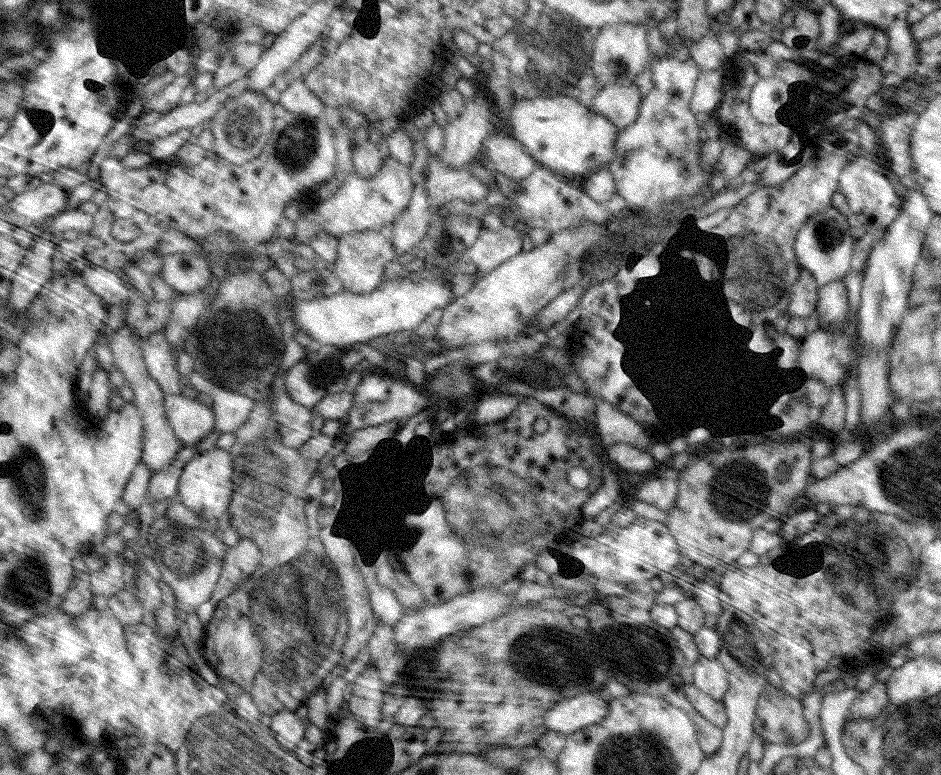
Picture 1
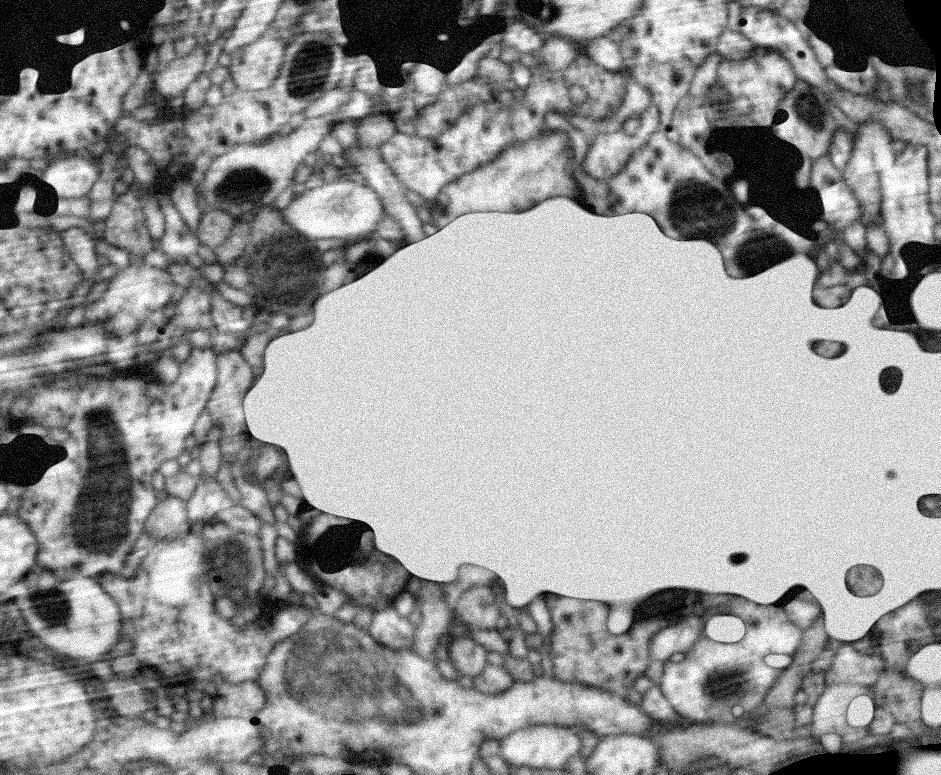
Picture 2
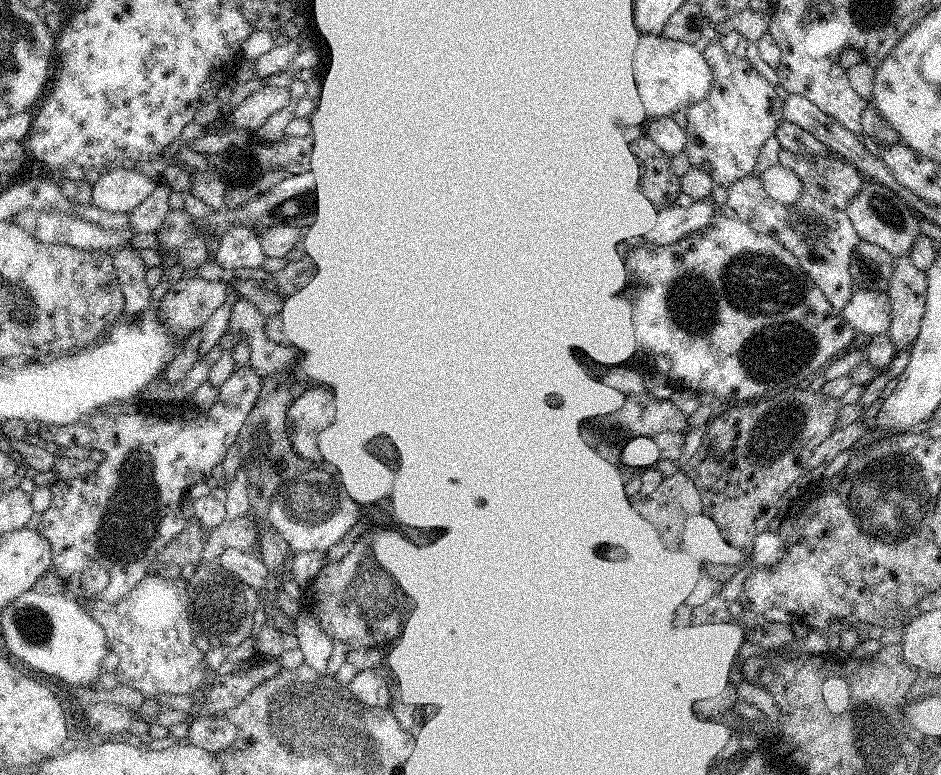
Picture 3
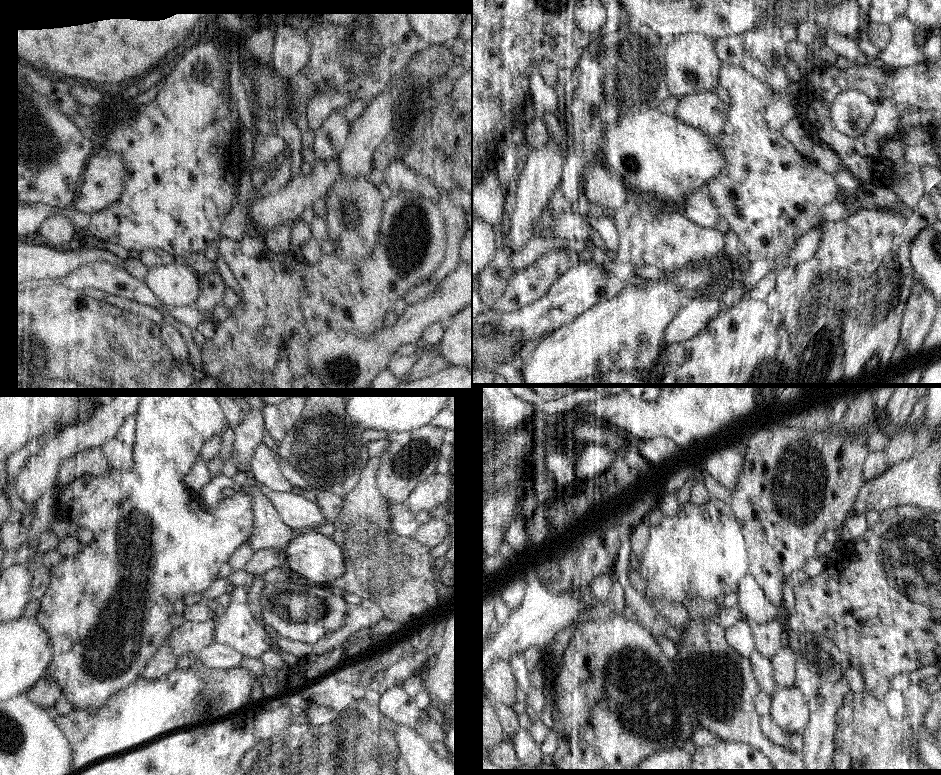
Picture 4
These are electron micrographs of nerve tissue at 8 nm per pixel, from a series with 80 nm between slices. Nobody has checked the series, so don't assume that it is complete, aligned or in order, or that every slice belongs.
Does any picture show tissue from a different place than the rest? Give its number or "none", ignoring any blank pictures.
none

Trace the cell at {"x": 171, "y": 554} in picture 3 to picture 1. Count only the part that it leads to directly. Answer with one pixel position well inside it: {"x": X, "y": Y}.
{"x": 110, "y": 581}

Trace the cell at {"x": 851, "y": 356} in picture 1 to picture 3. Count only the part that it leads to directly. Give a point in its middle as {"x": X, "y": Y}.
{"x": 869, "y": 312}

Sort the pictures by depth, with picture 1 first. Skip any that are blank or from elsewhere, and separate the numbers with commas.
1, 4, 2, 3

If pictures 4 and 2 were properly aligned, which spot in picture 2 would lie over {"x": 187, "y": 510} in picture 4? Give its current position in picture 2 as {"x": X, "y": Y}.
{"x": 147, "y": 387}

